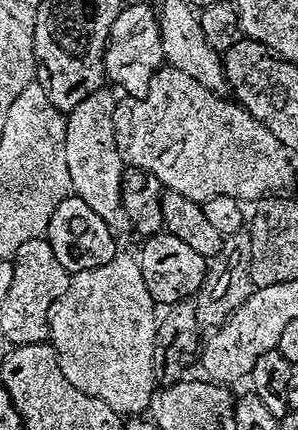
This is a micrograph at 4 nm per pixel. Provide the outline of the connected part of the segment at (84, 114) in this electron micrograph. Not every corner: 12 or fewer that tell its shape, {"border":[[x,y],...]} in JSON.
{"border":[[96,90],[66,115],[74,197],[128,229],[115,98]]}

